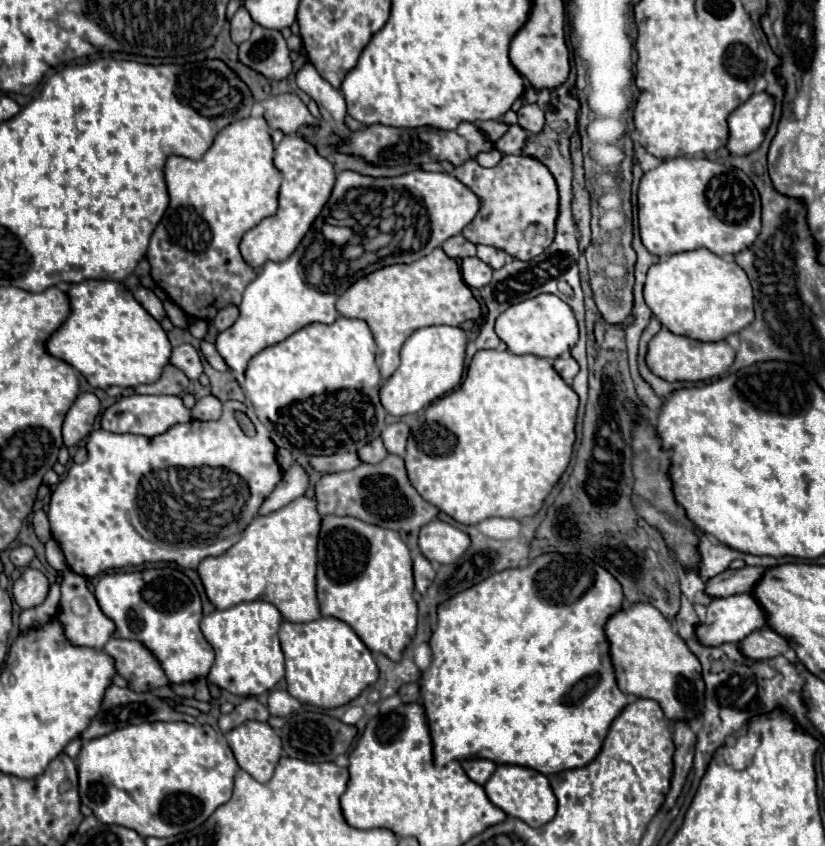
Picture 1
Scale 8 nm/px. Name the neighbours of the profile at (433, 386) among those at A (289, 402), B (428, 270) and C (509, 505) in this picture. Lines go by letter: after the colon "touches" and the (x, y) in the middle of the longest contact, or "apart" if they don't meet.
A: touches (380, 400)
B: touches (410, 335)
C: touches (432, 401)

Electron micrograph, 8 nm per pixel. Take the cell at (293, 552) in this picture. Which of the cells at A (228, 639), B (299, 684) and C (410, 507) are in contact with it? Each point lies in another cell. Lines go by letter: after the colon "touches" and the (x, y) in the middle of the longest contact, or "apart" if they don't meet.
A: touches (253, 600)
B: touches (301, 622)
C: touches (316, 508)

